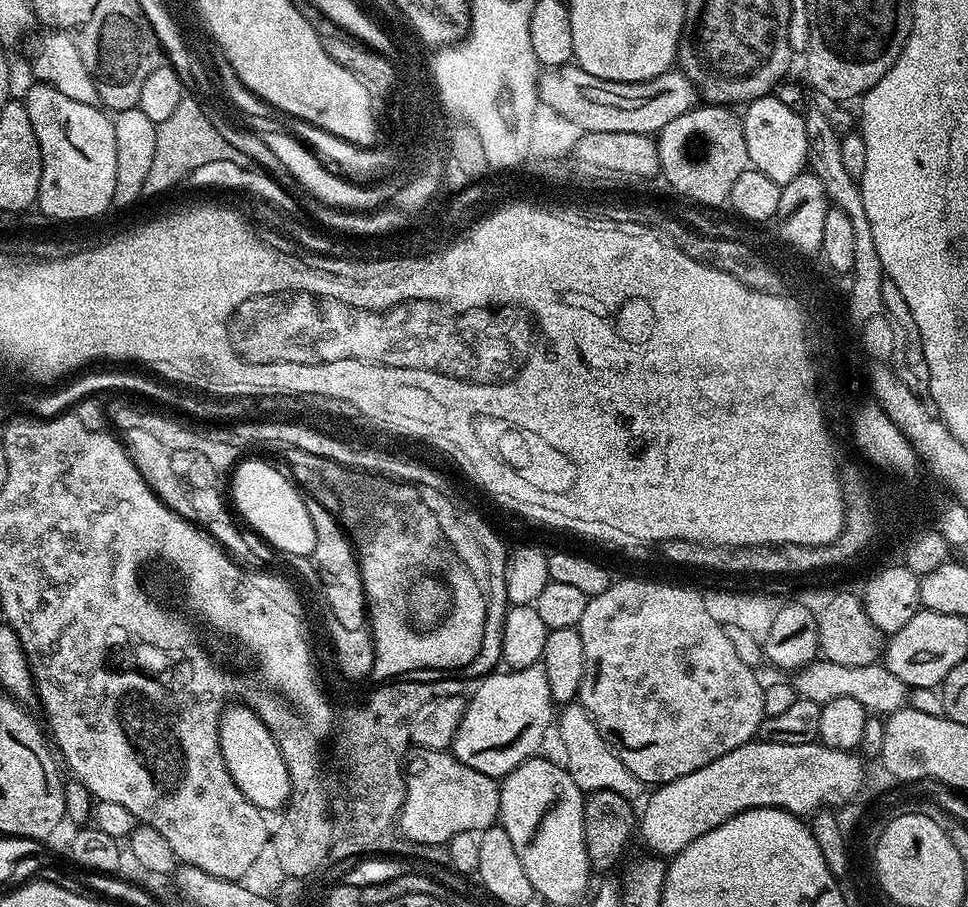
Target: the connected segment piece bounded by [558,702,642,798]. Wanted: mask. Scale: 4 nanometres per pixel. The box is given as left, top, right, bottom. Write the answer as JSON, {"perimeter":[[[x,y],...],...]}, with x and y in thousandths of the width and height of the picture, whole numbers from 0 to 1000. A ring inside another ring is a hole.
{"perimeter":[[[592,774],[577,782],[576,804],[586,824],[587,852],[589,858],[593,858],[600,873],[608,875],[614,872],[632,871],[637,875],[657,880],[663,872],[661,860],[655,853],[651,853],[651,849],[647,849],[643,836],[638,836],[634,826],[624,817],[624,810],[598,774]]]}

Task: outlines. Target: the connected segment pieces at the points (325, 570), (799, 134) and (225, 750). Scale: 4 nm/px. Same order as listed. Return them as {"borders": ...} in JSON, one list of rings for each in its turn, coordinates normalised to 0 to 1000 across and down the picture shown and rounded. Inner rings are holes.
{"borders":[[[[319,546],[314,547],[316,562],[320,567],[320,576],[324,576],[324,606],[322,607],[321,621],[326,621],[326,635],[331,638],[331,644],[335,647],[335,662],[339,665],[342,682],[353,686],[353,690],[358,690],[362,695],[370,695],[378,688],[378,667],[376,664],[376,647],[372,636],[372,622],[368,619],[368,607],[364,604],[364,596],[355,589],[354,582],[345,570],[340,567],[338,560],[334,560],[327,551]]],[[[782,106],[770,118],[773,120],[767,123],[767,136],[774,182],[809,205],[832,189],[835,180],[835,149],[830,127],[813,109],[803,106]]],[[[244,774],[227,786],[227,826],[229,836],[250,871],[250,875],[262,890],[270,893],[289,893],[299,885],[302,873],[295,840],[279,804],[269,794],[259,779]]]]}

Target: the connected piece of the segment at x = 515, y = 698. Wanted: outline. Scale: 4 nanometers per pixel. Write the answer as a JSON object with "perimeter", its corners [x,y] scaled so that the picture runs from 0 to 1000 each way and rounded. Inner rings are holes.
{"perimeter":[[[559,733],[505,742],[495,754],[485,768],[467,830],[487,848],[520,858],[555,832],[562,807],[570,800],[574,778]]]}

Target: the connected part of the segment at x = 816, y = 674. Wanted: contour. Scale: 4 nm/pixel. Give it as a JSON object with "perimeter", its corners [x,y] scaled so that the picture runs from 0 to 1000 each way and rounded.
{"perimeter":[[[843,725],[821,742],[820,753],[823,764],[832,772],[848,777],[862,770],[882,770],[901,787],[927,785],[935,779],[939,764],[936,755],[924,748],[924,743],[919,743],[919,739],[909,730],[895,734],[870,734],[866,730]]]}

